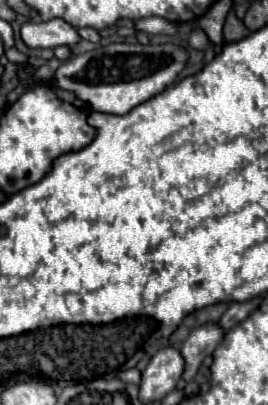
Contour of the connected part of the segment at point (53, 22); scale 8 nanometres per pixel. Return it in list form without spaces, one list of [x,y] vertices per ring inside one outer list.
[[[50,19],[42,23],[24,23],[20,29],[22,41],[32,49],[58,47],[58,45],[74,45],[80,41],[76,29],[62,19]]]

